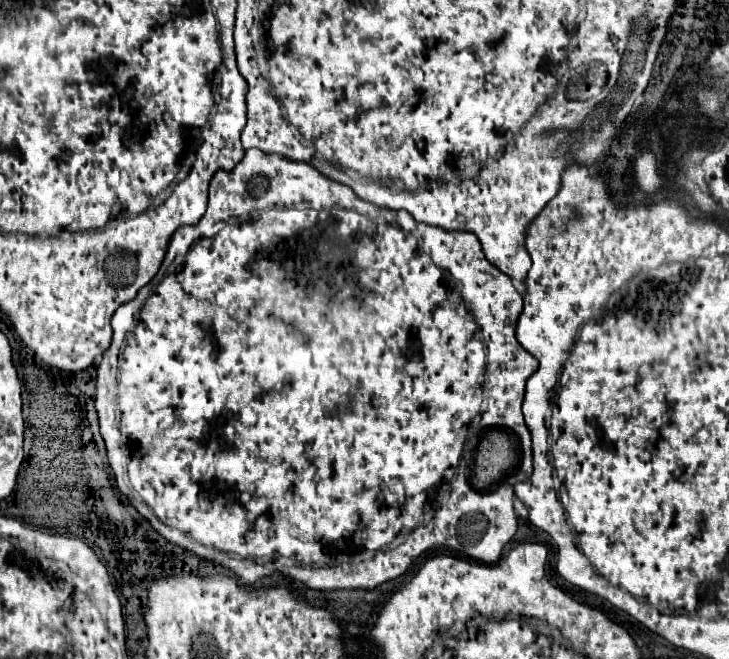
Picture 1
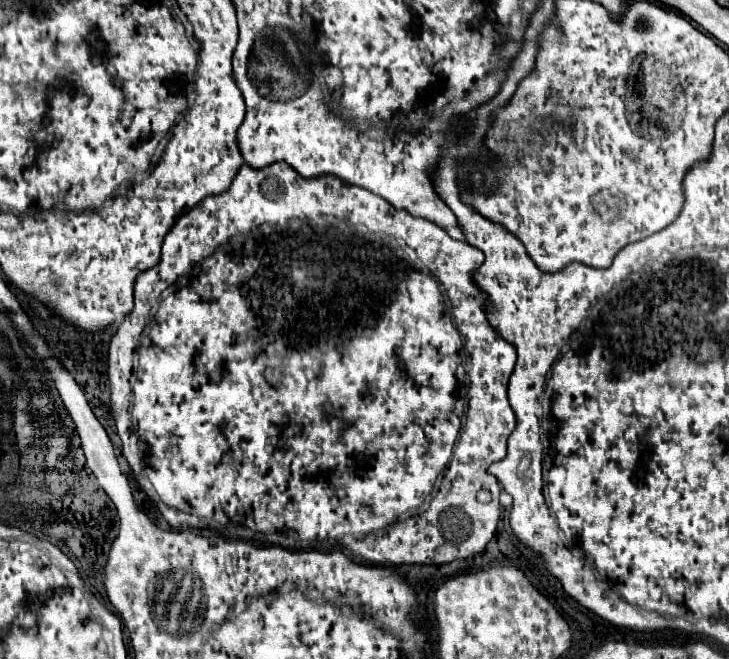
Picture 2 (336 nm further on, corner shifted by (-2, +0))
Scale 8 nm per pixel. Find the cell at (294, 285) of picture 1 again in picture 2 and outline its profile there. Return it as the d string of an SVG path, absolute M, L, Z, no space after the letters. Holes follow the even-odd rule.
M276 162L264 170L242 166L226 192L204 198L190 212L176 220L164 238L160 264L152 270L146 270L136 280L134 308L118 326L110 342L110 410L116 420L116 432L122 440L122 454L128 460L142 490L152 501L155 499L154 494L160 494L160 502L164 502L168 510L188 514L188 522L192 522L192 526L198 530L212 528L228 540L248 540L290 550L326 548L328 542L338 544L342 540L342 548L374 564L446 564L458 558L480 554L492 540L500 520L500 484L486 472L486 468L492 462L504 458L506 440L516 428L516 418L506 396L508 378L516 362L516 348L494 334L494 330L488 326L488 320L484 318L484 306L480 306L480 290L472 286L472 270L482 262L484 256L478 248L450 238L446 230L438 228L430 220L412 216L406 210L398 210L384 198L342 182L332 174L324 174L320 178L300 178L300 174L296 174L296 170L292 170L286 162ZM428 272L442 284L448 300L452 302L452 318L438 282ZM266 304L270 304L270 310L284 310L284 318L290 330L288 338L282 332L270 330L270 320L262 316L262 308ZM456 328L460 330L464 344ZM342 334L348 334L350 340L348 344L338 346ZM286 340L294 340L296 348L288 348L292 344L286 344ZM464 346L472 362L464 426L478 426L478 430L460 430L466 398L456 394L460 390L456 370L466 362L466 356L460 356L464 354ZM408 354L412 366L408 366ZM442 472L444 476L438 494L430 500L430 504L426 504L426 492L434 488L434 482ZM482 488L492 492L492 500L486 504L478 502L476 498ZM412 506L420 510L412 510ZM346 538L354 538L358 542L352 544L346 542Z

